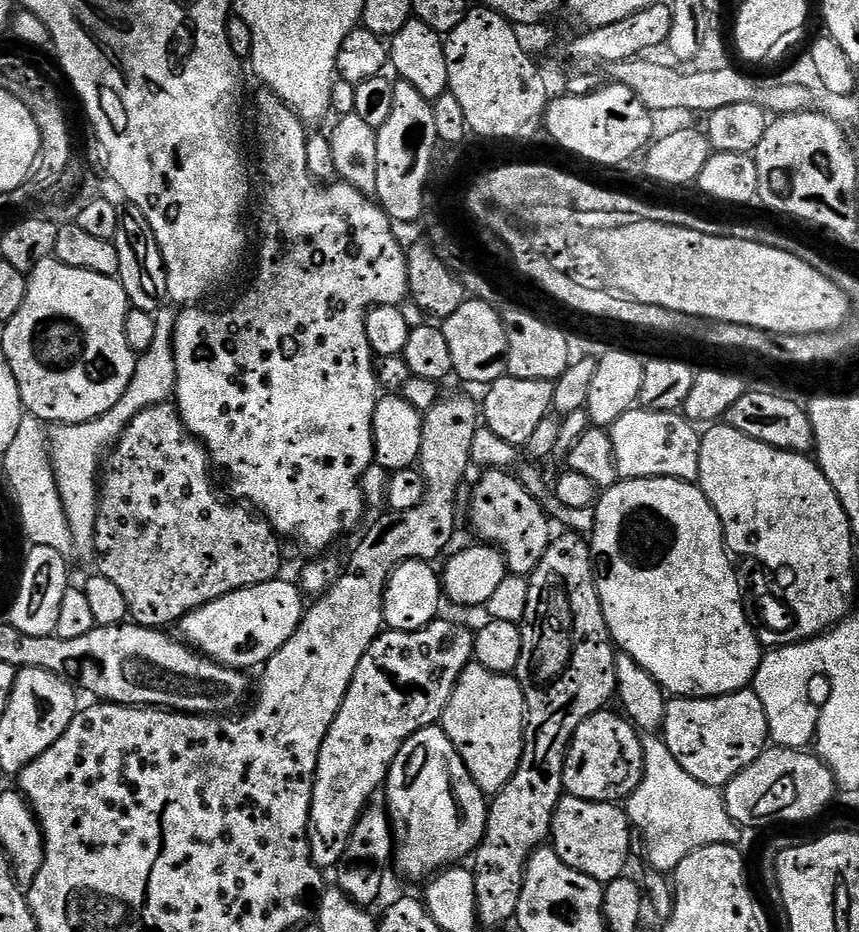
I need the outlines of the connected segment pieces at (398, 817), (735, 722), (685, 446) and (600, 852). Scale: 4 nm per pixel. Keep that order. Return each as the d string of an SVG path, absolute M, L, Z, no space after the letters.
M443 727L418 730L404 743L388 770L387 788L386 811L394 837L394 864L400 867L402 875L412 880L435 877L459 865L463 856L471 857L480 847L490 804L472 781Z
M751 690L725 696L669 699L663 736L667 755L672 756L690 778L698 778L698 782L717 790L723 789L742 769L750 766L750 762L758 759L770 740L764 707Z
M637 406L631 408L622 418L618 418L610 425L612 432L612 456L616 459L616 472L606 454L606 442L603 438L603 429L595 426L589 427L588 431L578 438L578 442L567 453L567 467L571 471L588 478L597 489L612 488L618 482L618 477L626 480L641 480L642 478L654 478L655 476L669 476L675 480L687 480L696 482L700 479L700 437L701 433L696 432L697 425L689 420L687 416L679 411L658 412L655 408Z
M567 794L561 795L559 802L556 804L556 812L552 815L552 831L550 833L550 844L555 848L558 856L562 858L563 862L566 862L566 866L573 872L581 872L589 876L591 880L596 880L601 886L607 886L613 882L619 881L620 875L624 872L624 863L628 860L628 832L630 836L630 825L628 818L623 807L615 808L615 803L601 802L598 800L586 800L582 796L569 796Z

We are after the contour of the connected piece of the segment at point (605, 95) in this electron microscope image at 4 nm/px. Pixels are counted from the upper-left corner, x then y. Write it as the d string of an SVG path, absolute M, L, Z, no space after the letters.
M608 82L582 97L563 94L557 100L556 97L549 99L542 124L558 147L592 164L624 164L649 147L653 139L652 119L653 113L639 101L634 90Z

